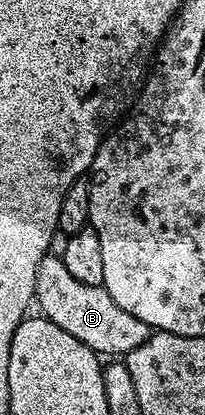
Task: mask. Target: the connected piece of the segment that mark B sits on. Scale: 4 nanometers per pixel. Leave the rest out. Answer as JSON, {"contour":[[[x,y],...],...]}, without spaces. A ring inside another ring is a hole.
{"contour":[[[48,254],[37,268],[34,303],[43,317],[53,322],[53,326],[61,326],[65,334],[73,334],[77,342],[85,342],[89,350],[103,358],[126,358],[141,346],[141,342],[151,337],[153,331],[148,324],[141,322],[141,318],[133,318],[129,310],[121,310],[103,287],[77,282],[59,254]]]}

